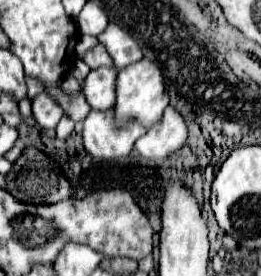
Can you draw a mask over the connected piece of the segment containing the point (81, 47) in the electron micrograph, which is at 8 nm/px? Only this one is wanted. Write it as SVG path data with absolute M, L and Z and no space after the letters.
M80 35L78 43L76 43L76 55L78 55L78 59L82 59L84 53L90 51L92 47L96 47L96 45L98 45L96 37L92 37L92 35Z

